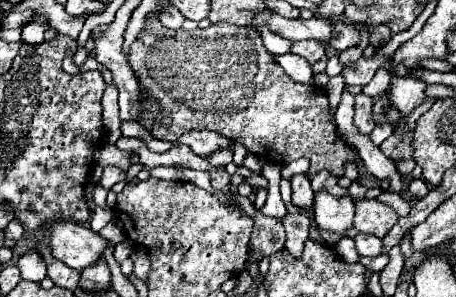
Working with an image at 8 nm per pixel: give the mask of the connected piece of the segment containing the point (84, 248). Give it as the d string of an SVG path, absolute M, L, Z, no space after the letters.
M58 221L50 225L50 247L58 261L84 271L104 259L104 251L110 247L110 241L80 223Z

